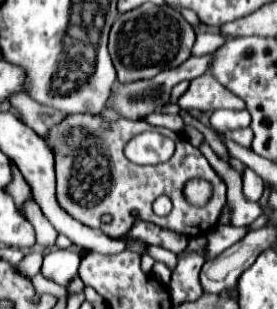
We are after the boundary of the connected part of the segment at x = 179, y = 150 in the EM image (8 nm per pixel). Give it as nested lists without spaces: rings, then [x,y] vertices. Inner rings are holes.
[[[72,114],[50,130],[50,144],[58,148],[56,196],[60,206],[84,226],[98,228],[110,238],[124,238],[124,234],[132,228],[136,220],[134,212],[144,222],[152,222],[166,230],[194,238],[198,234],[206,234],[216,226],[222,206],[226,204],[226,186],[220,180],[220,176],[210,168],[204,154],[198,148],[194,148],[186,136],[172,132],[168,128],[154,128],[144,120],[132,122],[126,118],[108,124],[92,114]],[[152,130],[158,130],[162,136],[170,136],[176,142],[174,156],[168,162],[156,166],[140,166],[128,162],[124,154],[124,146],[130,142],[130,136],[138,136],[142,132],[152,132]],[[190,178],[204,178],[212,182],[214,196],[210,204],[206,204],[204,208],[188,208],[182,196],[182,188]],[[162,194],[170,196],[174,204],[172,212],[166,218],[160,218],[152,212],[152,202]],[[104,214],[112,216],[110,224],[102,222]]]

